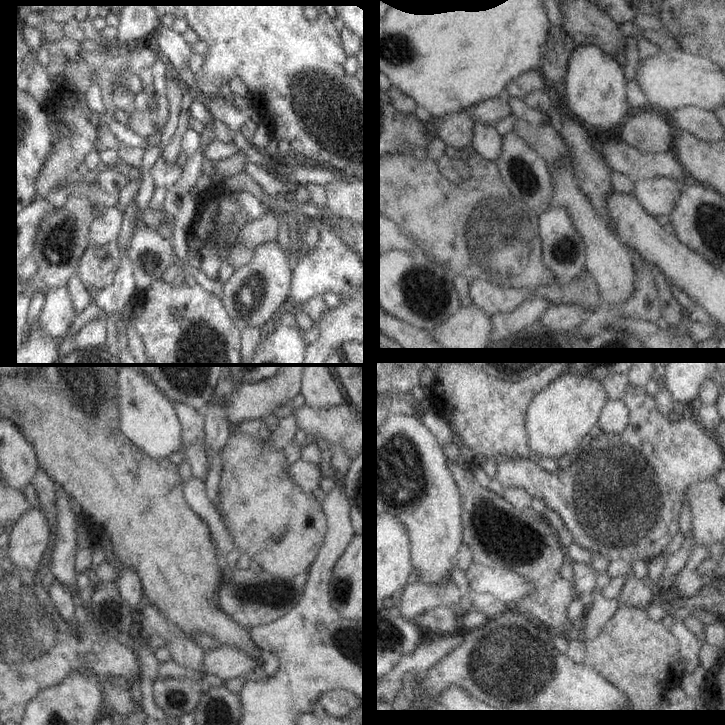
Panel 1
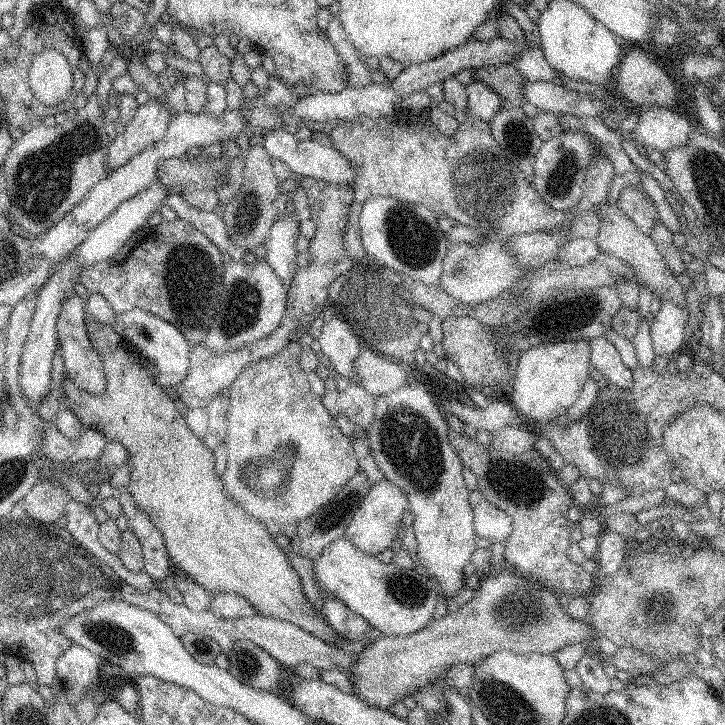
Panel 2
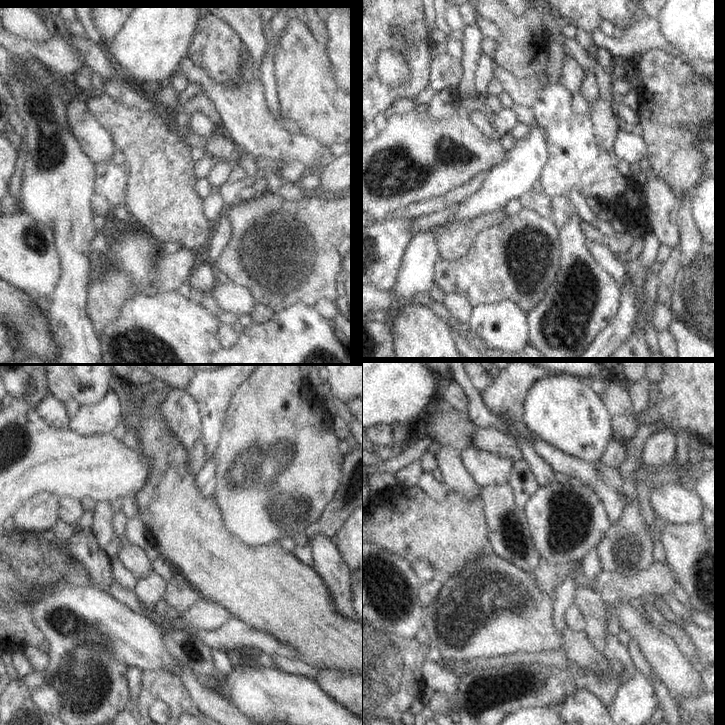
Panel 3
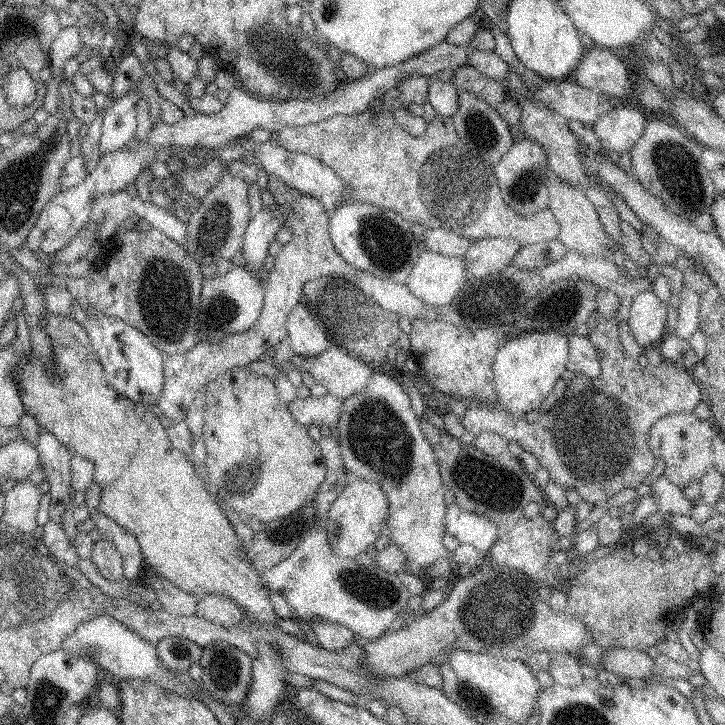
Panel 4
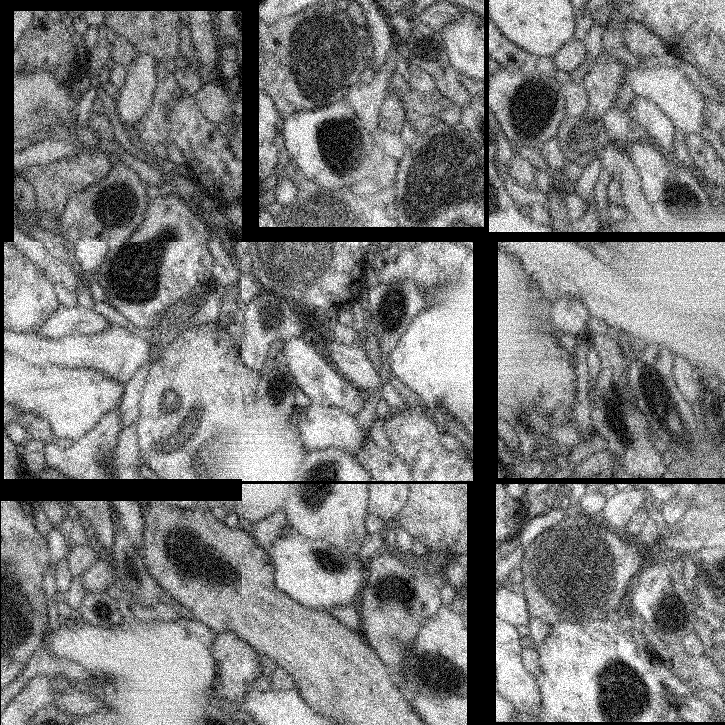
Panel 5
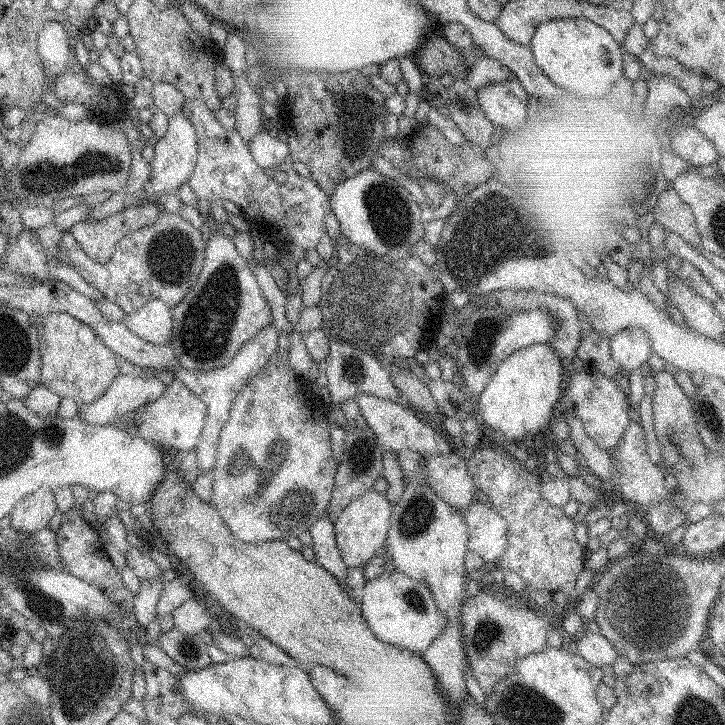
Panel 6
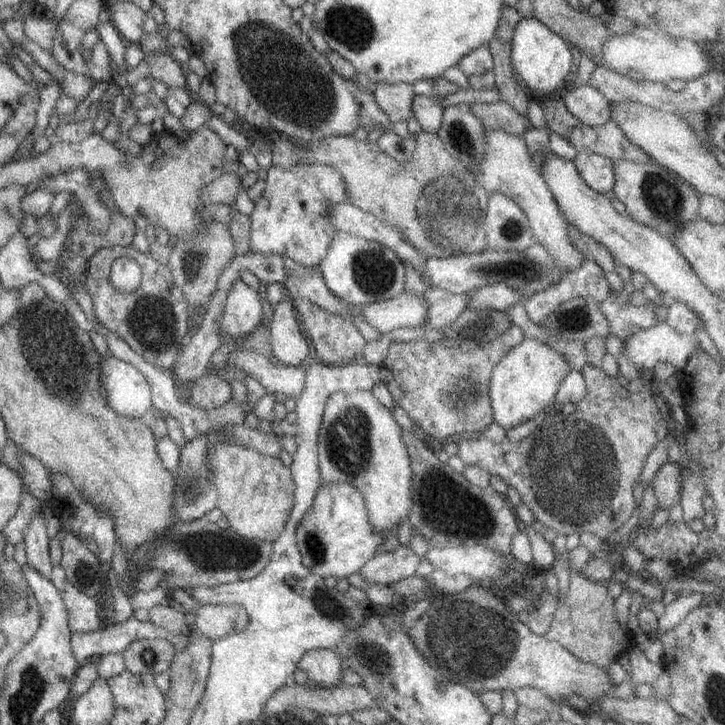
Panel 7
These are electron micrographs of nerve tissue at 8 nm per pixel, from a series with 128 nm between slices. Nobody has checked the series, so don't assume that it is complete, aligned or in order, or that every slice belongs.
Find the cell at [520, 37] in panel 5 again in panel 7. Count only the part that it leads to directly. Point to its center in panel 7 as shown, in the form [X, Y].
[542, 59]

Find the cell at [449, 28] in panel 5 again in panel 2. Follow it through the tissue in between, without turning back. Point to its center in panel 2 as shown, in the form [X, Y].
[482, 103]

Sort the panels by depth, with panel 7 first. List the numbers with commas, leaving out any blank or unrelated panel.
7, 1, 4, 2, 3, 6, 5

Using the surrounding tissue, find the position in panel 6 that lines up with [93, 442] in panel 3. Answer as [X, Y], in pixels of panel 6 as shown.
[94, 439]

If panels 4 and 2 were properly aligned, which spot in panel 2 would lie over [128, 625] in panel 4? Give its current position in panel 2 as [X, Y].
[153, 619]

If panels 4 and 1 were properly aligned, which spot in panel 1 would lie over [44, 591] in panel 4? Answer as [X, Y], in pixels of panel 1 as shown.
[41, 631]

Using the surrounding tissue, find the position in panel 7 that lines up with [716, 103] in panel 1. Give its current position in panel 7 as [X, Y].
[659, 73]

